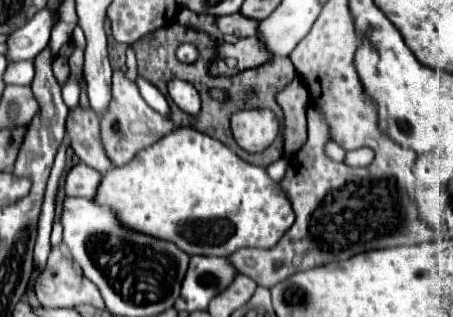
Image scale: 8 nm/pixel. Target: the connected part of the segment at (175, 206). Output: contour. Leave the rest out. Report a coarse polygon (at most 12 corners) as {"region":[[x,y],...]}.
{"region":[[179,127],[93,201],[187,255],[271,249],[295,221],[263,167]]}

